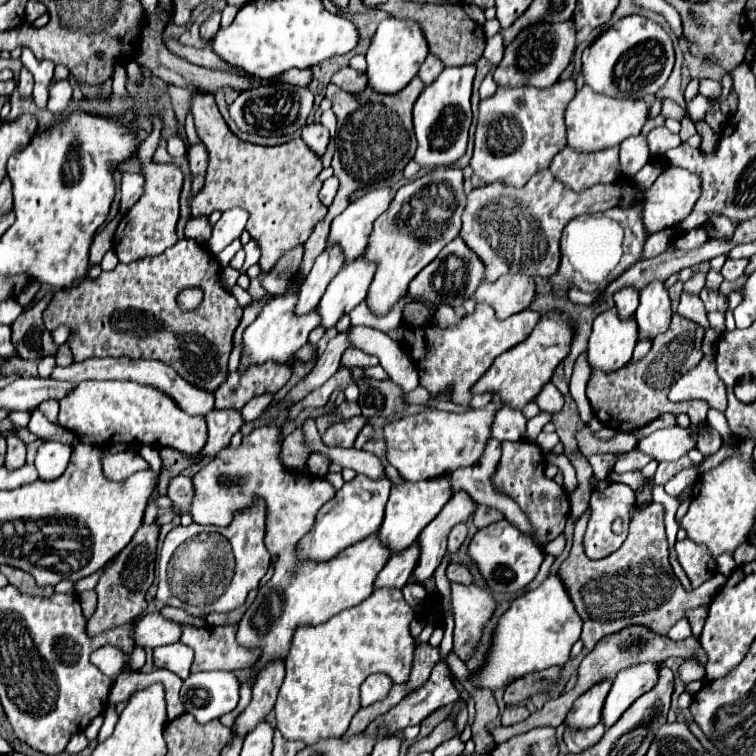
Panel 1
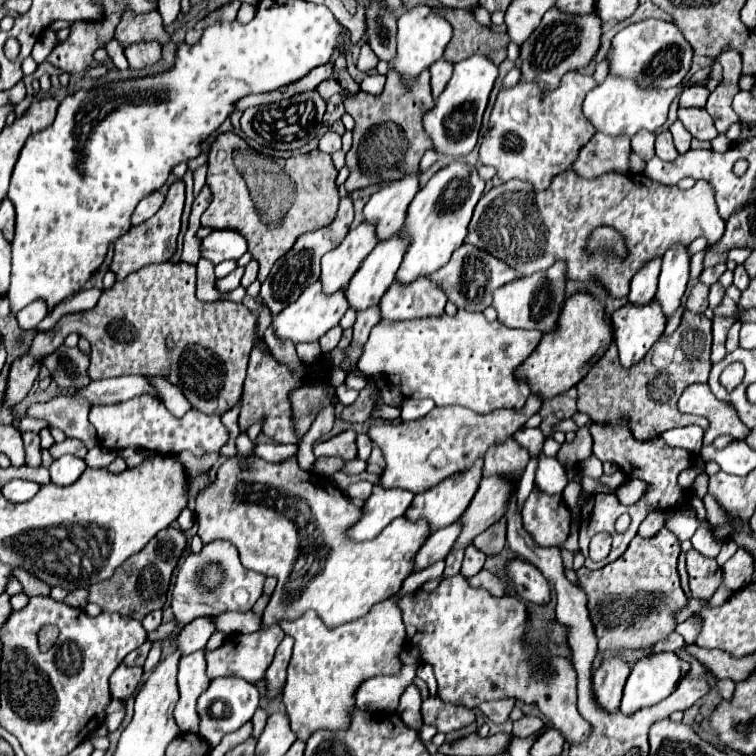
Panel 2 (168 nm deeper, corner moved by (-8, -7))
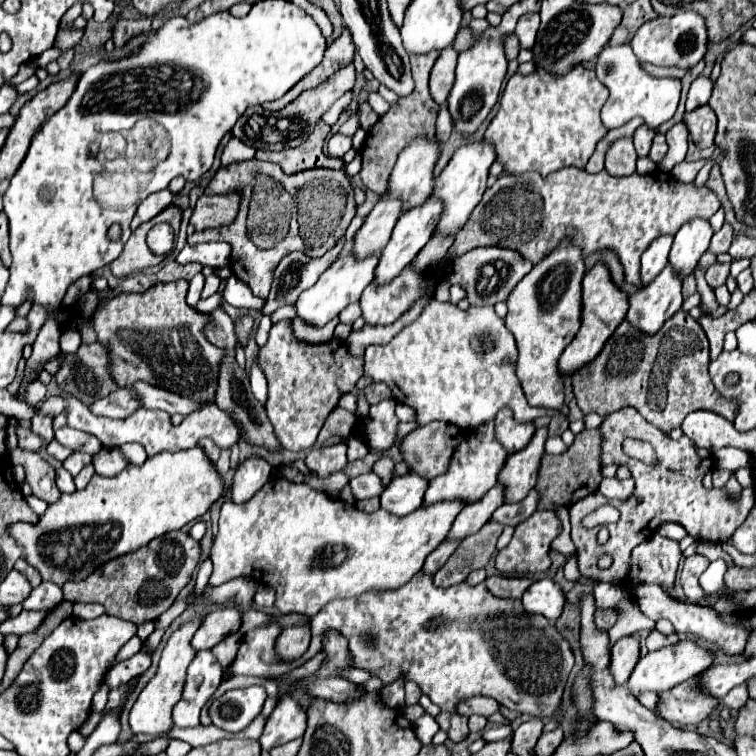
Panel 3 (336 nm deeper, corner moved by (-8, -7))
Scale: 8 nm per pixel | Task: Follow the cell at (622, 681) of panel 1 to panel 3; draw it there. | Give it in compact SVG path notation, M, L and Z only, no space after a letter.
M680 640L674 646L666 646L666 648L648 652L644 658L640 658L640 662L636 664L636 668L634 668L634 672L628 680L628 688L634 696L638 696L644 690L650 690L650 692L656 692L656 694L666 692L666 690L674 688L676 684L680 684L680 682L700 674L702 670L706 670L714 662L714 656L716 654L712 650L706 650L692 640Z

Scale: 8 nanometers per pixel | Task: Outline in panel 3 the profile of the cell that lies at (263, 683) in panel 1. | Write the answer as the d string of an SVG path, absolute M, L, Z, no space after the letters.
M288 626L276 640L276 652L284 660L298 660L310 644L310 626Z

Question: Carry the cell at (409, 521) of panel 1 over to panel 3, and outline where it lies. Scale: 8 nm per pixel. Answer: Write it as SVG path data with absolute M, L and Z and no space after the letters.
M486 422L468 434L464 442L460 442L450 458L450 466L444 474L430 480L430 486L424 496L424 504L436 504L442 500L454 500L454 498L468 498L468 502L480 500L482 494L486 494L496 482L498 474L506 462L508 454L506 448L500 446L500 442L494 438L494 422Z

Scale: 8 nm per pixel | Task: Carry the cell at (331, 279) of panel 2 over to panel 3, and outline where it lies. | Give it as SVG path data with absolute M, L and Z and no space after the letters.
M398 198L380 200L368 214L364 226L356 232L356 246L350 254L364 258L368 254L374 254L376 250L382 250L382 246L386 246L386 242L390 240L390 234L400 214L402 214L402 200Z

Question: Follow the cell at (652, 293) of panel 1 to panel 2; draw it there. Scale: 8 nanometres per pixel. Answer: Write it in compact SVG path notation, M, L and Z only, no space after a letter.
M676 244L662 256L662 272L658 278L656 300L662 306L666 318L670 318L680 308L680 298L684 296L690 274L690 258L686 246Z

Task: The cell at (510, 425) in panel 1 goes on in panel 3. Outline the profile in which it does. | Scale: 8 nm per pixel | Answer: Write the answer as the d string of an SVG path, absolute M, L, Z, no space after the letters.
M532 490L522 502L518 504L504 504L500 506L492 520L504 524L504 526L518 526L522 520L526 520L534 510L536 510L536 502L538 502L538 492Z

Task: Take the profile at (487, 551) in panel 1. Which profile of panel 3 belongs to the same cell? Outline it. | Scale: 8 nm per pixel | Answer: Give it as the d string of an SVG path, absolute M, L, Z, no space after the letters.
M550 578L534 582L522 596L522 604L528 612L536 612L546 616L548 620L558 620L564 610L564 590Z

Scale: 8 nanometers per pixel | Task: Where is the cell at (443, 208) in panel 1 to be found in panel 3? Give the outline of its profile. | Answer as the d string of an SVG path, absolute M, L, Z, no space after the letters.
M472 142L472 144L464 144L460 146L452 160L448 162L448 166L444 168L444 172L438 176L438 186L434 188L434 196L438 196L444 204L442 210L442 218L436 226L436 232L440 234L452 234L456 236L456 232L464 226L464 222L468 220L468 216L472 214L472 210L476 208L476 204L480 202L484 190L486 190L486 178L488 178L488 170L492 166L492 162L496 160L496 150L494 146L490 146L488 142Z

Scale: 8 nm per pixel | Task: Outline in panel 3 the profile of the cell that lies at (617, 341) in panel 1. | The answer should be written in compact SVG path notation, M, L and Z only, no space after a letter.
M666 264L666 268L646 288L630 296L630 310L626 320L646 334L654 334L662 324L682 308L682 280L680 274Z

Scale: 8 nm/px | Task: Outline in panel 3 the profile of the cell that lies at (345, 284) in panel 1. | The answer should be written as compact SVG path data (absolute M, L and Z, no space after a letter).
M430 196L430 198L426 198L426 202L422 202L416 208L406 210L400 216L390 242L386 244L386 248L380 254L380 264L378 264L376 276L374 276L374 280L378 280L378 284L386 284L392 278L396 278L398 272L402 272L414 260L414 254L418 254L418 250L422 250L422 246L428 244L428 240L434 234L434 222L438 222L438 214L442 214L442 202L434 202L434 196Z

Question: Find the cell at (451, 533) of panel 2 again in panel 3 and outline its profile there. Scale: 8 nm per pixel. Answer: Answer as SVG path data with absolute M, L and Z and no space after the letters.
M496 484L478 502L464 506L462 512L456 516L456 520L452 524L448 540L462 540L470 534L476 534L492 518L494 510L504 504L504 500L506 500L504 498L504 486Z

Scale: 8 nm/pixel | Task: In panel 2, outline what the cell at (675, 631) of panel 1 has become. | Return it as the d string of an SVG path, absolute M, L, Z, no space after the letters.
M672 632L670 636L666 636L664 640L660 640L654 648L652 648L652 652L678 652L680 648L684 648L684 638L678 634L678 632Z

